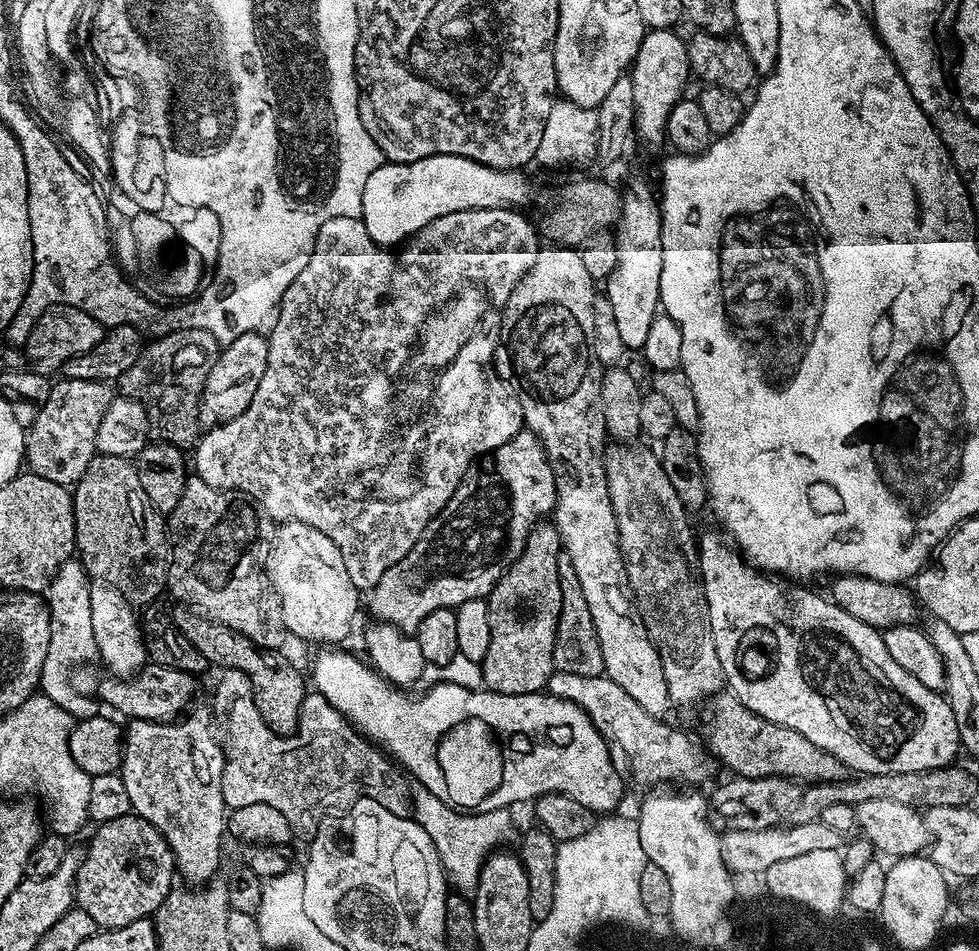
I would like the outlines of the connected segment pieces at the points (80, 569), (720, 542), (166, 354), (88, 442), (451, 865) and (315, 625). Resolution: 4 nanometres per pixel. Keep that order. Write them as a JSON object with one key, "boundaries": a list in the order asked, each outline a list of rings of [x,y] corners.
{"boundaries":[[[[69,562],[60,567],[58,574],[46,589],[46,603],[50,614],[50,646],[46,650],[46,662],[42,666],[39,687],[51,700],[59,701],[60,692],[64,696],[70,695],[72,688],[74,692],[70,674],[68,678],[71,668],[76,670],[81,666],[88,666],[91,660],[97,659],[94,626],[90,626],[89,583],[90,577],[83,564]]],[[[723,531],[699,533],[698,536],[698,575],[704,585],[704,601],[708,607],[708,625],[714,638],[714,646],[718,654],[720,669],[724,672],[724,683],[727,691],[736,697],[736,701],[746,710],[761,716],[766,722],[774,722],[778,726],[786,726],[802,738],[806,738],[822,750],[838,758],[853,773],[863,775],[910,774],[911,772],[926,772],[936,769],[946,769],[953,763],[956,755],[961,755],[962,745],[958,734],[958,722],[954,718],[954,710],[948,704],[947,695],[930,690],[930,686],[922,686],[914,674],[906,674],[894,658],[886,650],[886,642],[881,629],[866,626],[866,622],[858,622],[852,614],[842,610],[831,599],[811,592],[808,586],[789,582],[784,578],[762,572],[753,568],[743,555],[726,539]]],[[[183,328],[177,332],[167,332],[165,336],[156,336],[153,344],[145,343],[140,350],[138,362],[126,370],[118,381],[118,392],[121,397],[138,402],[148,415],[148,431],[151,439],[157,444],[169,444],[181,450],[195,445],[202,436],[200,423],[200,399],[206,386],[206,378],[210,378],[210,370],[214,370],[214,362],[220,357],[222,345],[201,328]]],[[[57,379],[50,390],[50,398],[46,398],[38,410],[38,418],[26,428],[24,458],[27,471],[34,476],[50,478],[50,482],[75,485],[98,454],[98,425],[102,423],[102,414],[110,410],[113,398],[113,385],[103,380]]],[[[417,787],[412,793],[412,810],[416,823],[424,827],[426,834],[430,834],[434,842],[447,883],[451,887],[453,884],[457,893],[475,893],[484,861],[503,845],[500,843],[512,832],[513,813],[507,808],[471,814],[461,812],[446,806],[441,800],[434,798],[434,794],[421,787]]],[[[290,520],[279,525],[280,528],[276,532],[276,537],[272,540],[272,549],[269,550],[268,556],[266,552],[266,564],[268,560],[268,576],[272,579],[271,587],[276,593],[276,597],[280,599],[282,606],[282,618],[284,619],[285,629],[289,633],[292,632],[300,640],[317,640],[320,646],[336,646],[339,640],[344,640],[348,636],[348,631],[352,628],[352,619],[356,616],[356,607],[361,607],[362,596],[358,589],[354,586],[354,582],[350,582],[350,573],[346,571],[346,562],[342,562],[342,554],[338,550],[338,546],[334,546],[334,542],[330,542],[330,538],[326,538],[326,534],[322,534],[322,530],[314,530],[314,526],[306,526],[297,520]]]]}

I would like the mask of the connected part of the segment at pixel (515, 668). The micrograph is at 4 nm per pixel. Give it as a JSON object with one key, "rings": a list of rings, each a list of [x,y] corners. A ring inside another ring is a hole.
{"rings":[[[540,522],[526,538],[522,554],[502,574],[488,597],[490,650],[483,662],[484,688],[498,694],[543,693],[554,673],[552,655],[560,626],[562,586],[558,558],[562,551],[555,523]]]}

